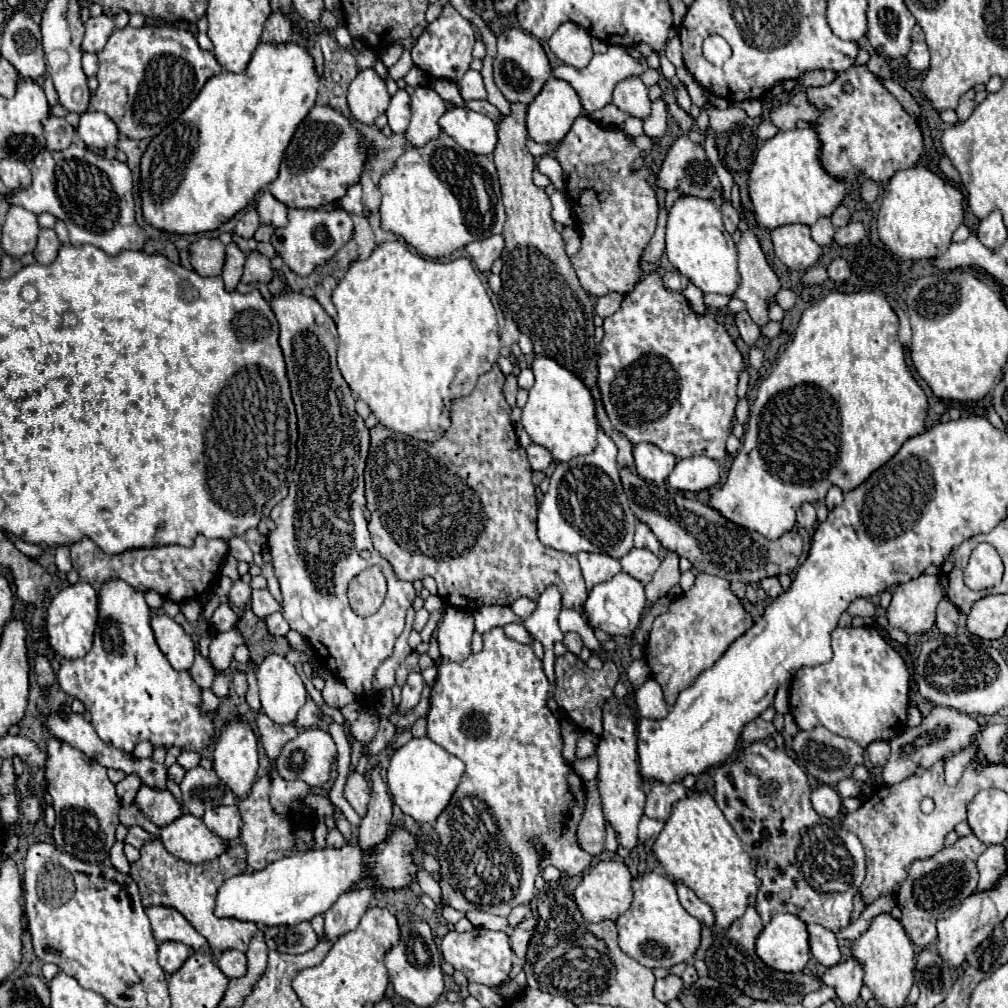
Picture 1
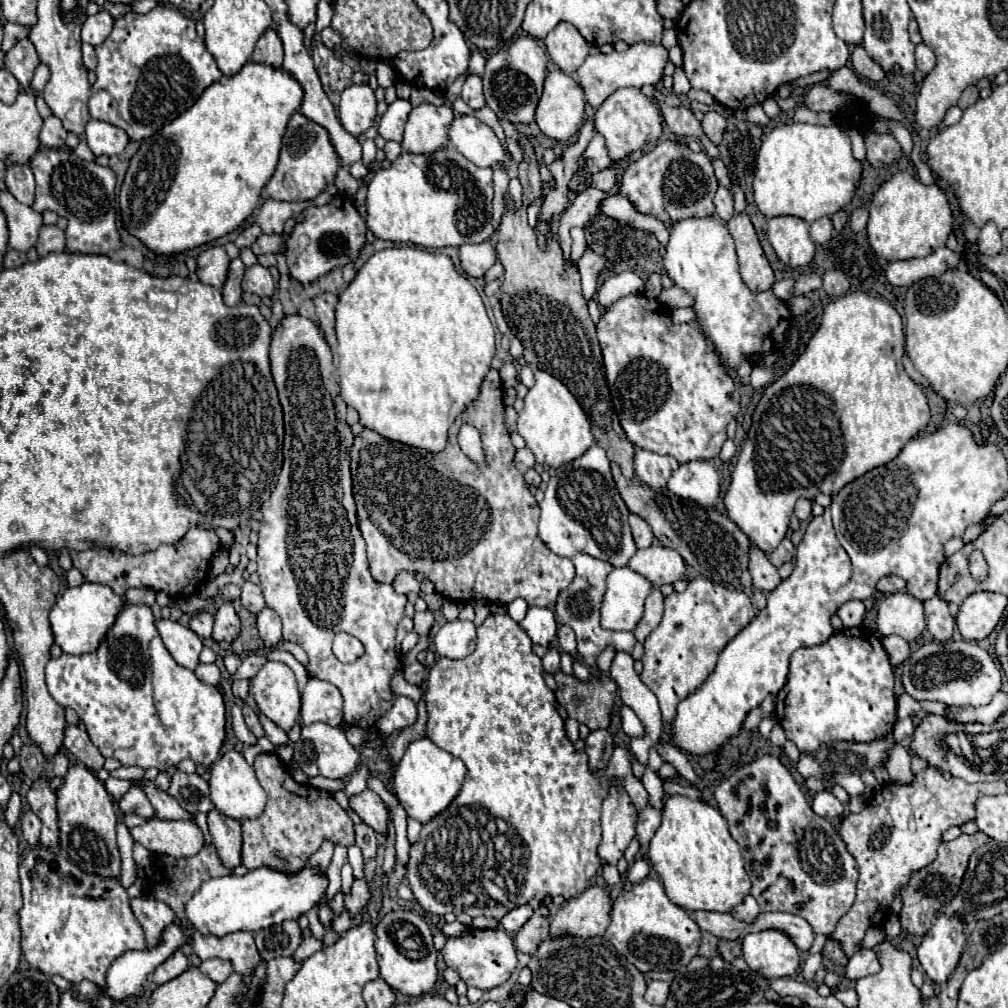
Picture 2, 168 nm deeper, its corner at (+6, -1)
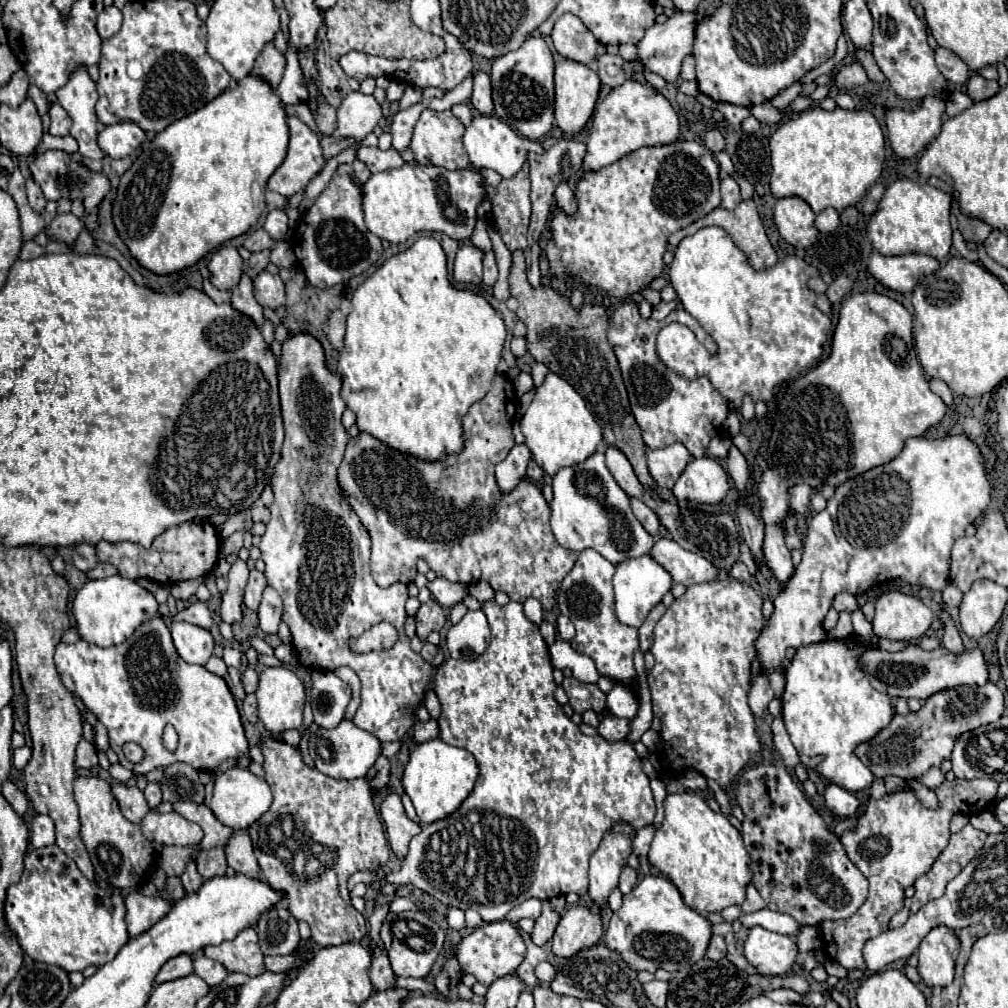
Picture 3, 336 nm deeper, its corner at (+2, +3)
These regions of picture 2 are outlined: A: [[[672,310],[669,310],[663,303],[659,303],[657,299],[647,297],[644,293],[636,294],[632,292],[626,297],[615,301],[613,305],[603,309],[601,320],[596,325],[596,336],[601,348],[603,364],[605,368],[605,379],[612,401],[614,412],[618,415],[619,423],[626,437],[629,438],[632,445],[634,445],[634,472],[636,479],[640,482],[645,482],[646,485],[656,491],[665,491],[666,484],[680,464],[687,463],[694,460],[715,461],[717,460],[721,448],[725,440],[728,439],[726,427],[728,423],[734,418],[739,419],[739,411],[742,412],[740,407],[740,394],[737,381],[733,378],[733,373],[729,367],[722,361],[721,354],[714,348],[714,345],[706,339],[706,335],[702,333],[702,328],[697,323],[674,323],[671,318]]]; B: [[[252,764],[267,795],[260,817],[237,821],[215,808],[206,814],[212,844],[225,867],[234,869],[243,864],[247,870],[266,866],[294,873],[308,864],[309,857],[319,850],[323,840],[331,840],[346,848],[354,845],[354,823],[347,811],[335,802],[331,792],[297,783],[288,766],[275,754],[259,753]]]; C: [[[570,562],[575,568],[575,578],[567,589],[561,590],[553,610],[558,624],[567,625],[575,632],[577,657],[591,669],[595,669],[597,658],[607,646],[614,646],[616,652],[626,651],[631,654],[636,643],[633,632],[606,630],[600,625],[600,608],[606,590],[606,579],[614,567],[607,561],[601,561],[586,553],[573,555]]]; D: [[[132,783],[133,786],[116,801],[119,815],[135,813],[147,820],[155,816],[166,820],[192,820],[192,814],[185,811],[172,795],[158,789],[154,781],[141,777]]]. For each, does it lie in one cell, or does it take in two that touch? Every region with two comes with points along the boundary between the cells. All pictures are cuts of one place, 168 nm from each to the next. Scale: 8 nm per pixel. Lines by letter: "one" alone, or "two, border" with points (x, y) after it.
A: two, border (635, 449), (640, 447), (659, 454), (669, 454), (680, 463)
B: two, border (240, 821), (241, 842), (241, 863)
C: one
D: two, border (133, 784), (148, 798), (156, 815)

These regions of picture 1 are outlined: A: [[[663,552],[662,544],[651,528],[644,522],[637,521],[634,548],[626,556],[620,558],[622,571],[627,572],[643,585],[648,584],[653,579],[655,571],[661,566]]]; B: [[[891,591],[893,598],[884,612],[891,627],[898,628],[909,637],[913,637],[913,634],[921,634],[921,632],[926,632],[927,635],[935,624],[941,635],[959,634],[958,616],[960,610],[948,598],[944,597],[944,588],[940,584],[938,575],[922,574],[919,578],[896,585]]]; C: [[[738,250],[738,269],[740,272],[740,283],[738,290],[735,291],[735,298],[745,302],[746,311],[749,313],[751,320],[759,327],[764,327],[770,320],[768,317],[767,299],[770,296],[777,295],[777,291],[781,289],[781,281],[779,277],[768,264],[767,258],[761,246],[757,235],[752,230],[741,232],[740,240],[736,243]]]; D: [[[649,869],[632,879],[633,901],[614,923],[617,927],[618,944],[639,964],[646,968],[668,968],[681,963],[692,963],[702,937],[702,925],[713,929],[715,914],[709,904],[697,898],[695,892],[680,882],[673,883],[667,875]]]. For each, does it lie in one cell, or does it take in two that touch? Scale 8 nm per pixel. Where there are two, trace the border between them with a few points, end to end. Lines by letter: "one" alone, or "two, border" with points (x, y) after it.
A: two, border (634, 547), (643, 547), (660, 555)
B: two, border (944, 597), (938, 602), (935, 610), (936, 623)
C: one
D: two, border (676, 883), (675, 888), (678, 900), (702, 924)

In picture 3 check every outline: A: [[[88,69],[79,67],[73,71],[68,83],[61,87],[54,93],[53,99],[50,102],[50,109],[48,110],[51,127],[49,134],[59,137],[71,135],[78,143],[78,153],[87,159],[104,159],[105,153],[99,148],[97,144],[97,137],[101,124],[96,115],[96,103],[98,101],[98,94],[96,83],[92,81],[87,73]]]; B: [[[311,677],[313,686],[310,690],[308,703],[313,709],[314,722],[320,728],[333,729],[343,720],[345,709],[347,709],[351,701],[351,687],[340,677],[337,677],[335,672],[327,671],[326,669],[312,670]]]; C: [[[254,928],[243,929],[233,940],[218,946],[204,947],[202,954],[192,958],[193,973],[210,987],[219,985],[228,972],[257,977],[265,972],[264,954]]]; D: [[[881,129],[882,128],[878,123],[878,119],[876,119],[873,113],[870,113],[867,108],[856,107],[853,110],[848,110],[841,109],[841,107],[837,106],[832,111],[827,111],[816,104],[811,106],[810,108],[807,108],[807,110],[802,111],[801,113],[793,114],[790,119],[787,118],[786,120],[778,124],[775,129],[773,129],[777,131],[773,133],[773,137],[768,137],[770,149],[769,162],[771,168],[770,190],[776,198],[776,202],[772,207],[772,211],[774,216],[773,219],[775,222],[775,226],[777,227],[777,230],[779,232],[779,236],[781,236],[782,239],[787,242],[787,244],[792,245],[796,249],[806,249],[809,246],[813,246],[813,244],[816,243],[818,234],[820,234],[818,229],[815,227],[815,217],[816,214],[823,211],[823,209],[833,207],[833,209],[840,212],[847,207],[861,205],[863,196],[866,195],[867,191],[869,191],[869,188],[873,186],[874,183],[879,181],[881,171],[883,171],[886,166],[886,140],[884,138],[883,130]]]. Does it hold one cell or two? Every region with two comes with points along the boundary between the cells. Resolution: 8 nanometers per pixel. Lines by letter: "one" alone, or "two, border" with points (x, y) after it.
A: two, border (53, 98), (70, 118), (70, 134)
B: one
C: two, border (202, 955), (217, 960), (228, 971)
D: two, border (776, 198), (780, 196), (799, 196), (816, 213)

